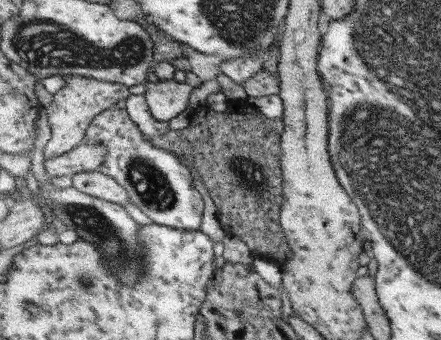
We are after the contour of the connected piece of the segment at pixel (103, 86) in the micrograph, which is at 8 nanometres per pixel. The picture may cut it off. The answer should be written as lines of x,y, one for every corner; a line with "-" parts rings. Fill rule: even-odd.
82,76
64,77
66,84
53,96
52,102
46,106
46,115
50,125
51,139
44,148
45,160
57,157
79,147
84,143
88,127
96,120
101,113
117,107
121,99
127,99
129,86
101,81
95,78
85,78

